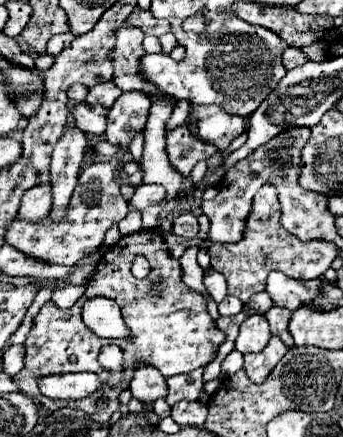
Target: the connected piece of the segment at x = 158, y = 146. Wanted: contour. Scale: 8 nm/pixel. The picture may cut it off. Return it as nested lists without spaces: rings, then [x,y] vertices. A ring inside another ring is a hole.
[[[167,96],[165,101],[157,101],[151,105],[149,121],[145,125],[145,147],[139,159],[139,167],[143,171],[141,183],[157,183],[169,189],[169,199],[175,199],[185,183],[185,177],[175,171],[167,159],[165,119],[173,111],[175,98]]]

